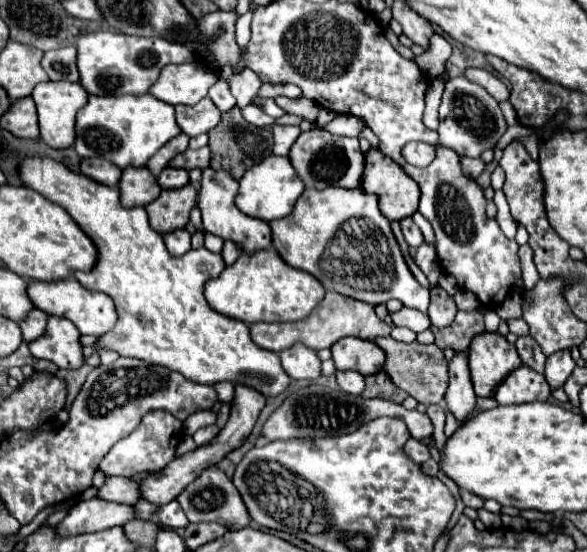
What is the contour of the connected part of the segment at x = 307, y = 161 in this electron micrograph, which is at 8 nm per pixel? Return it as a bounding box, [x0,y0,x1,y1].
[290,128,364,188]

